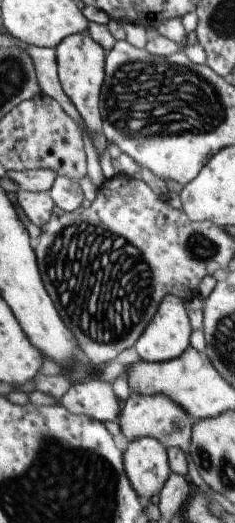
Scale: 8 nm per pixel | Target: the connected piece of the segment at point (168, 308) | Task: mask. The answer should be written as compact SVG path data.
M166 295L150 323L134 343L140 360L163 362L178 357L188 346L190 323L181 299Z

